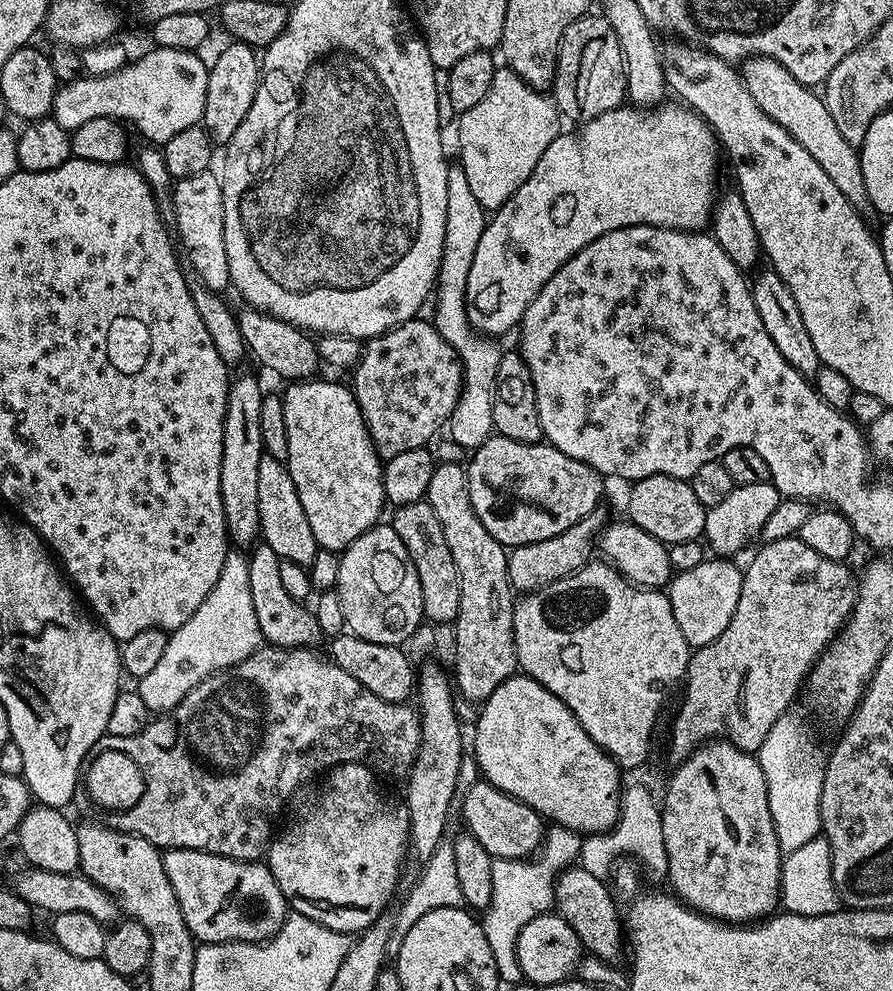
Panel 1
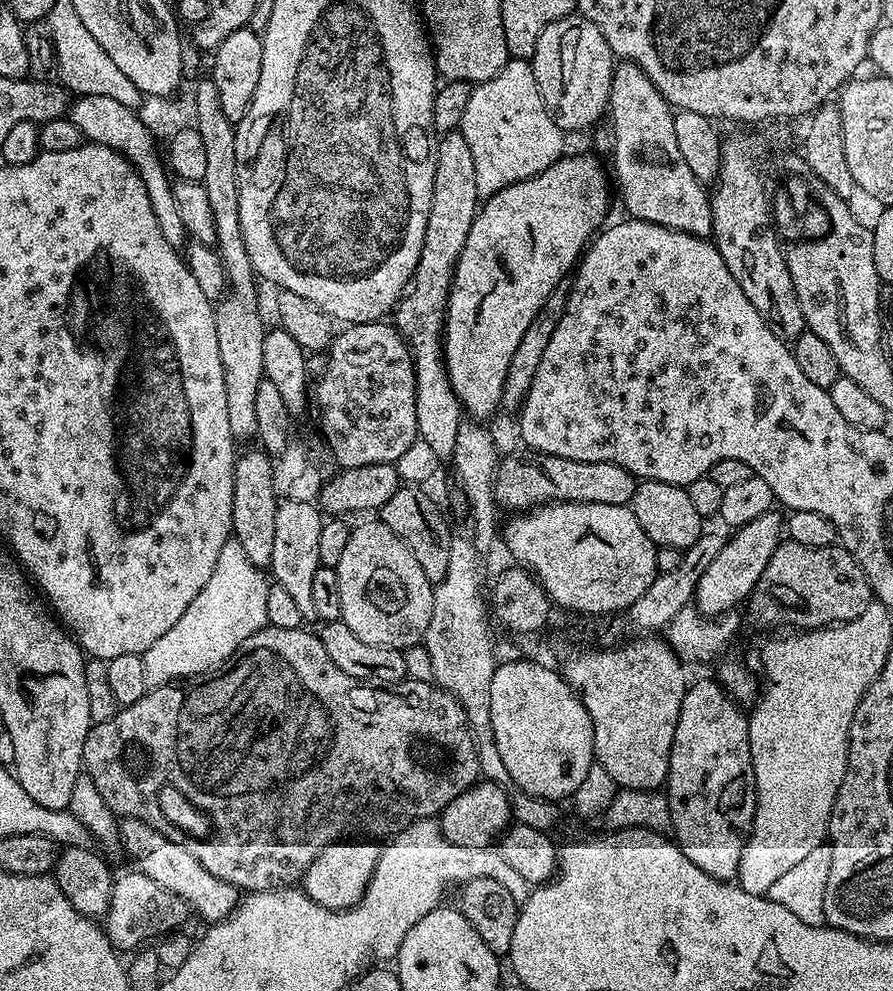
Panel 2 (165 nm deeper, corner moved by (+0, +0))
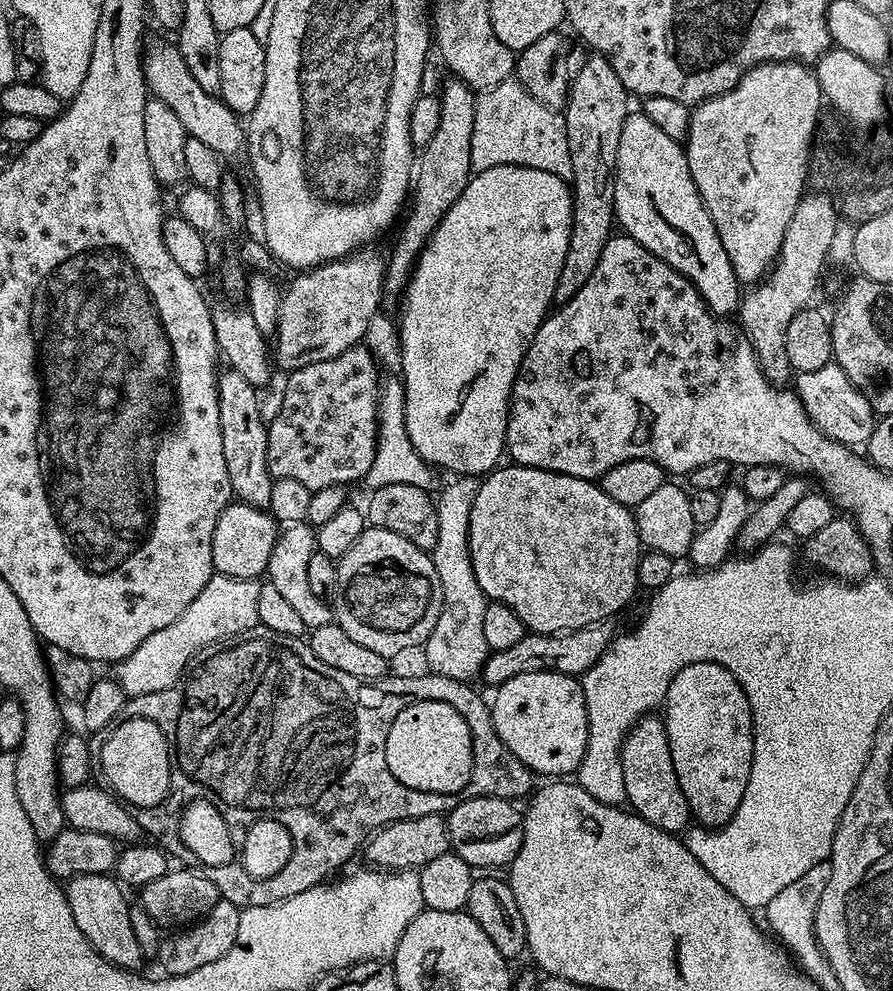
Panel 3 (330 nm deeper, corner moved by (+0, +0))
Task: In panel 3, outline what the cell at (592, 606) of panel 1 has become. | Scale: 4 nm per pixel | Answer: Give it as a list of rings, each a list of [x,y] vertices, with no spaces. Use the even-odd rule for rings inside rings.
[[[656,714],[641,716],[629,730],[620,753],[626,774],[626,801],[631,811],[662,830],[683,833],[689,827],[690,813],[682,786],[678,786],[678,774],[674,774],[674,758],[670,758],[670,742],[663,719]]]

